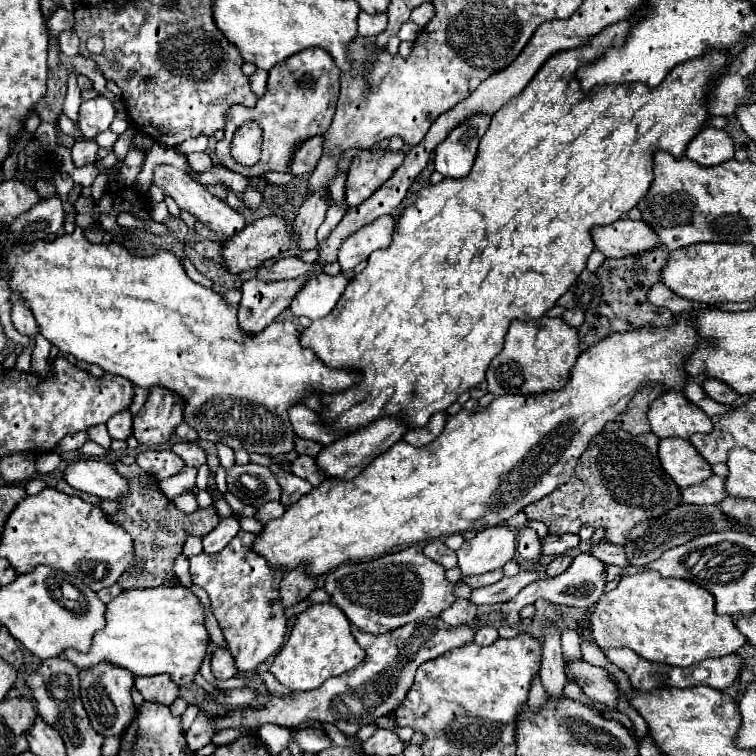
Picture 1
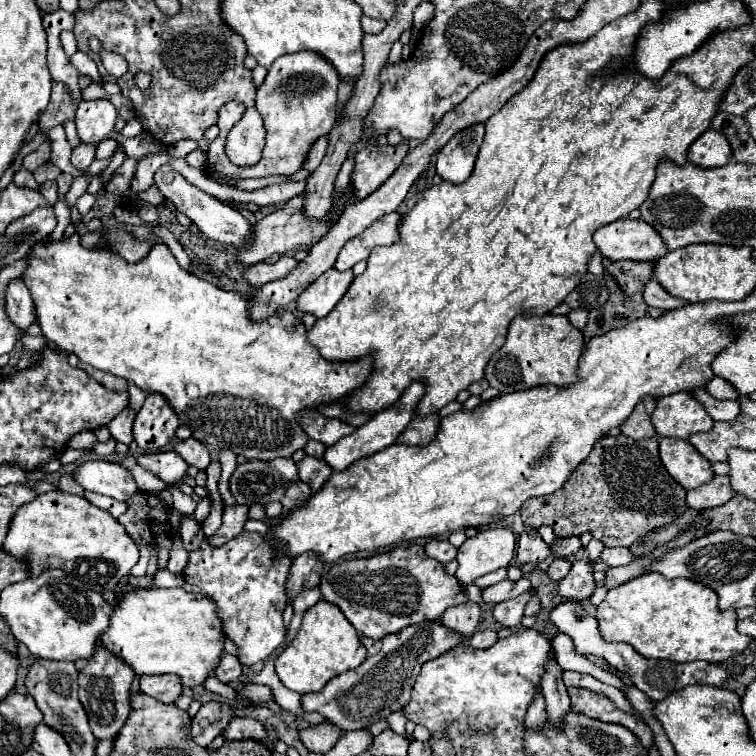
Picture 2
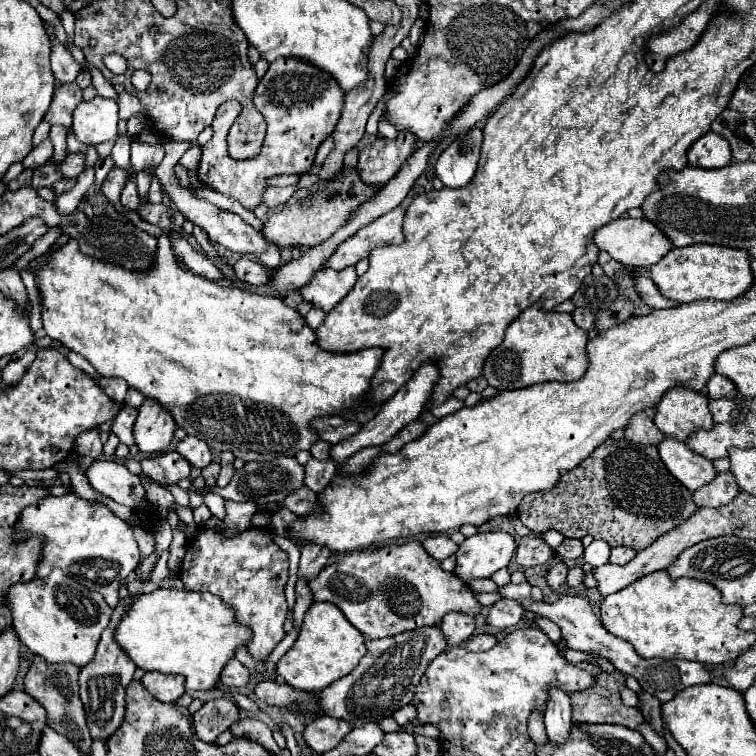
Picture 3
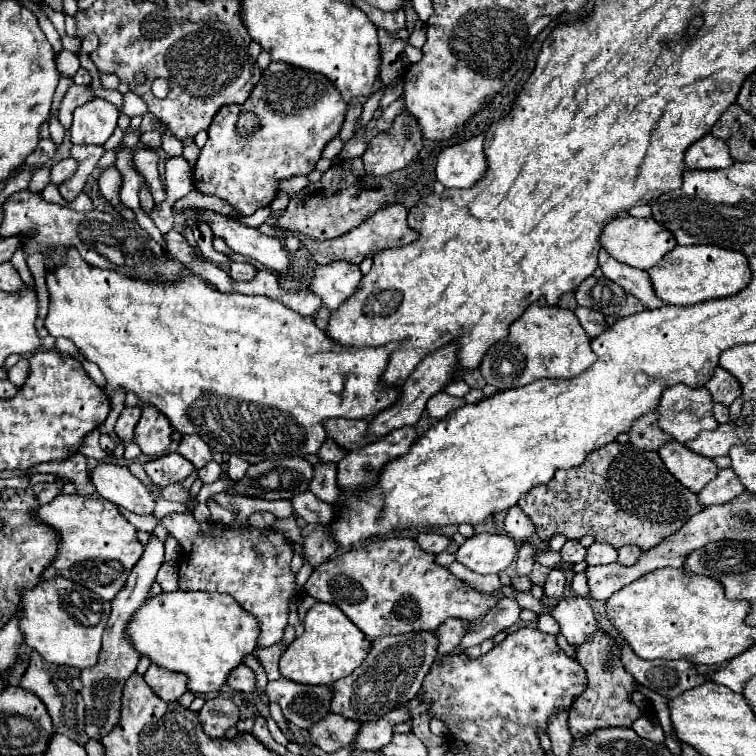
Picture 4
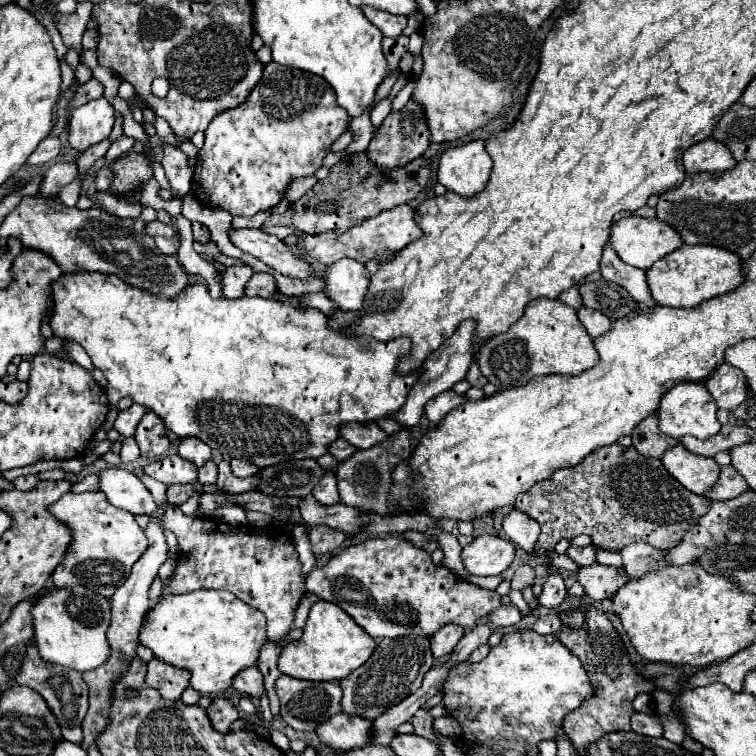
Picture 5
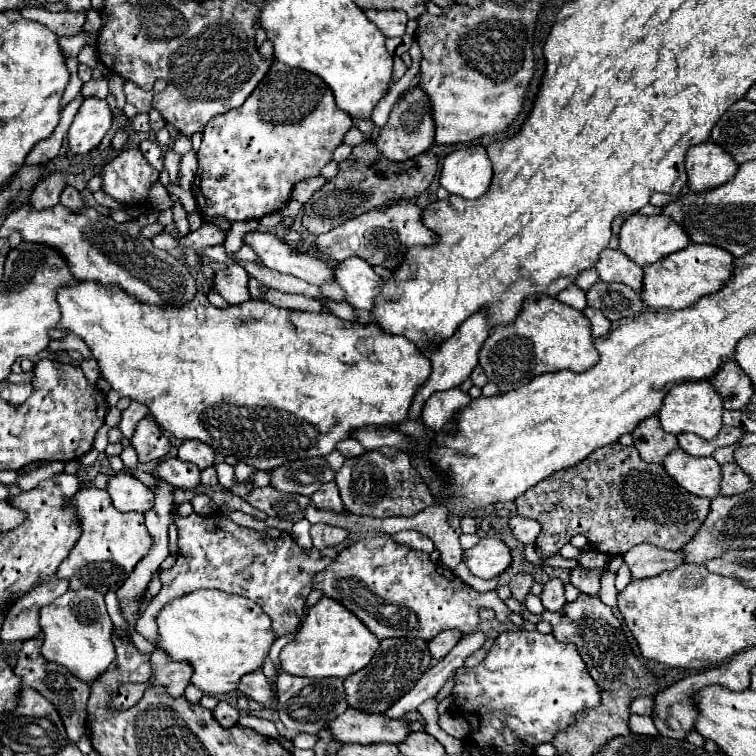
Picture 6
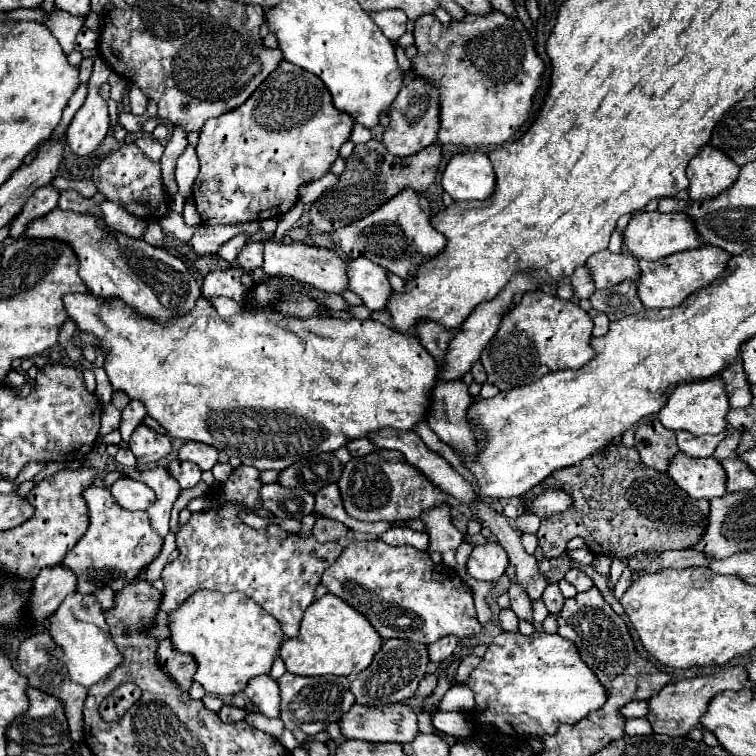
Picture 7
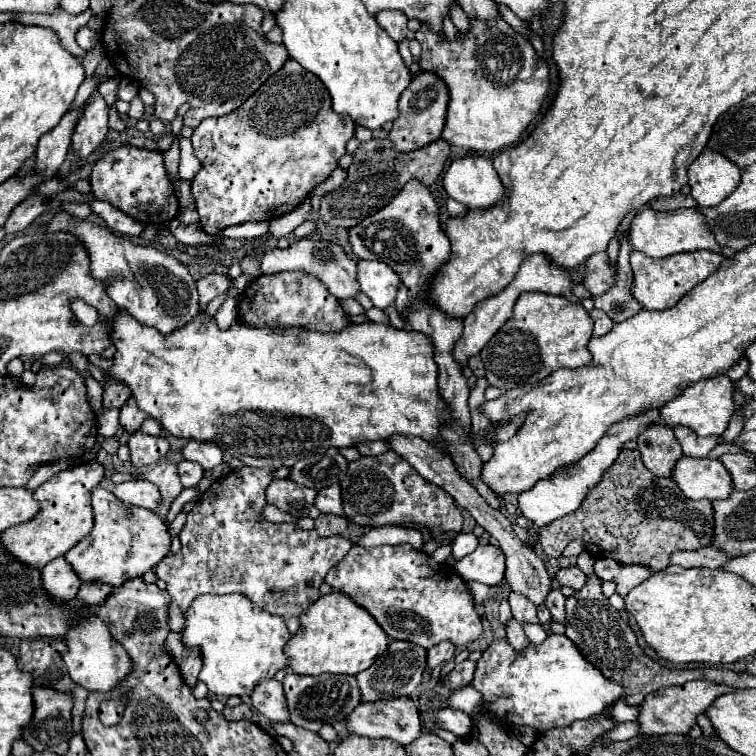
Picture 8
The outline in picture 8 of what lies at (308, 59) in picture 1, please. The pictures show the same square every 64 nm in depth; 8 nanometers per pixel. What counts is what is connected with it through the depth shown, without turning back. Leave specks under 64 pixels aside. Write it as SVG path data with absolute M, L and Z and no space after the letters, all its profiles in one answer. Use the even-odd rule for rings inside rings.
M288 60L284 68L270 76L238 110L222 118L204 118L200 126L194 128L194 154L204 164L192 180L192 196L200 214L200 226L208 234L218 234L228 226L272 220L292 212L338 168L338 160L346 154L346 144L354 136L354 128L356 124L352 118L332 110L330 94L324 84L298 62Z

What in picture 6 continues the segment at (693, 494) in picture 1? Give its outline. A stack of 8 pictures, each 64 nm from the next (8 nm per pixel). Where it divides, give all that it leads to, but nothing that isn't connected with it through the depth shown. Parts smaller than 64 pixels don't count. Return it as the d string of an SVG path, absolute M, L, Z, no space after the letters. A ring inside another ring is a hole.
M722 464L722 488L720 494L722 496L734 496L740 492L746 492L750 488L754 488L752 478L748 478L748 474L744 474L744 470L738 464Z

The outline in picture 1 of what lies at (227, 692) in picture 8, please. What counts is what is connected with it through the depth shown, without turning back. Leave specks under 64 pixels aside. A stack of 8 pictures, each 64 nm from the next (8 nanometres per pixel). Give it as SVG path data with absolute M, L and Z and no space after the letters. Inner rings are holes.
M158 586L146 590L124 590L106 606L106 626L98 630L88 654L68 650L68 658L78 668L98 662L112 662L128 668L134 676L170 674L178 686L194 682L208 652L210 634L204 624L202 602L186 586Z

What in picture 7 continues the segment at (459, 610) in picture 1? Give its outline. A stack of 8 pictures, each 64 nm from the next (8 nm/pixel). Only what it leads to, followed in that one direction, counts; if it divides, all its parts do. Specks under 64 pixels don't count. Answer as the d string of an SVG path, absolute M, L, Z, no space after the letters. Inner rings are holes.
M440 638L440 642L434 642L434 646L428 646L428 654L430 654L430 662L434 664L442 664L444 660L448 660L454 650L458 646L458 638Z

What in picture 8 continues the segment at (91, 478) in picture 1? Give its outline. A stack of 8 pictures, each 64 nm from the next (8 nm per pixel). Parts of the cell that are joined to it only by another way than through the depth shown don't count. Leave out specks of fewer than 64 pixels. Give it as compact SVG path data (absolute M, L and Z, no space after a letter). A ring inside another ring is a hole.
M146 480L122 482L114 488L114 494L128 504L150 508L150 510L156 510L162 504L162 494L160 494L158 486L154 486L152 482L146 482Z

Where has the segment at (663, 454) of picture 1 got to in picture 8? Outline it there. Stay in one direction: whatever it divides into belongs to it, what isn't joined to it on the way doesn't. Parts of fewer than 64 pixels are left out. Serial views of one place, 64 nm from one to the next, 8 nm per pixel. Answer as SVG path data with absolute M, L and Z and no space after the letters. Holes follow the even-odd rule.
M682 456L672 478L692 500L726 500L734 492L732 476L720 460Z

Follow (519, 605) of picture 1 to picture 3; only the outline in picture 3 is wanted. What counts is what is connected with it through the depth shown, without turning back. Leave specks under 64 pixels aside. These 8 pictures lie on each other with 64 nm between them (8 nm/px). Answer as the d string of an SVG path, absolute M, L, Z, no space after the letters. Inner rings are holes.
M580 566L570 568L566 582L568 582L572 588L576 588L578 592L582 592L582 590L584 590L584 576L582 576L582 568L580 568ZM502 598L490 608L488 624L484 624L484 630L480 634L490 634L490 632L496 632L496 630L514 628L520 622L522 614L524 614L524 608L516 600Z

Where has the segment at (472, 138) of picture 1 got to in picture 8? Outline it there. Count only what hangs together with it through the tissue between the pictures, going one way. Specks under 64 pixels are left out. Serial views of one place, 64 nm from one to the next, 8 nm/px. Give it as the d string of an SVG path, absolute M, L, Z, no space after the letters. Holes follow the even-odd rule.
M466 156L454 160L444 174L448 196L470 210L488 210L498 206L506 192L490 158Z

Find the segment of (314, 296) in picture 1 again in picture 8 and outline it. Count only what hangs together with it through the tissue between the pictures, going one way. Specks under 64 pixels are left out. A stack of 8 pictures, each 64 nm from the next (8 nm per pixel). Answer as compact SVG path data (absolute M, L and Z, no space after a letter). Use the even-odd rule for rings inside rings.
M358 260L358 284L376 308L388 308L402 286L402 278L384 262Z

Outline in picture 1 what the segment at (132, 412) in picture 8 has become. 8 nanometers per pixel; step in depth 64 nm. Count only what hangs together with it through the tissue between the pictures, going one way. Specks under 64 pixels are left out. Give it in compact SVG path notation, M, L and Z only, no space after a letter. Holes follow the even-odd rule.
M124 410L116 416L112 416L106 422L106 426L108 426L108 432L114 440L124 440L126 442L132 434L132 414L130 414L130 410Z

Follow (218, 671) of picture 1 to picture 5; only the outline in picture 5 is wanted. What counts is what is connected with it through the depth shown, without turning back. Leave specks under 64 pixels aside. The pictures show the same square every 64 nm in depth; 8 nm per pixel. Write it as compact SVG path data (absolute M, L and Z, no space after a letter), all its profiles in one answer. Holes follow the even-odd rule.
M256 666L248 668L248 670L242 670L238 676L236 676L236 682L232 684L238 692L246 694L246 696L254 696L254 698L262 698L262 694L266 692L264 688L264 678L260 674L260 670Z

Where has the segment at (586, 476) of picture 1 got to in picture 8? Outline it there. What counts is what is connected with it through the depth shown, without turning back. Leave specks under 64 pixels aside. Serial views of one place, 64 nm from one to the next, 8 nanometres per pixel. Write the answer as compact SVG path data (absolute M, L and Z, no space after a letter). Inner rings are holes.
M624 448L600 484L584 498L584 506L576 514L568 514L540 532L540 544L548 556L558 558L570 540L582 540L594 558L614 558L620 564L648 566L650 572L662 572L670 564L670 556L678 550L700 550L714 542L714 510L710 500L690 500L682 494L672 478L654 476L642 462L638 450Z

